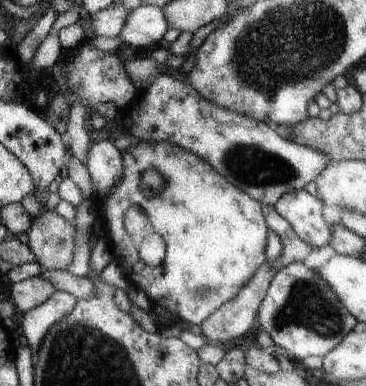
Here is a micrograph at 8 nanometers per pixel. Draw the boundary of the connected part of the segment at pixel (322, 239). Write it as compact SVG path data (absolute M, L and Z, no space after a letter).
M303 188L294 189L292 191L286 191L274 203L273 208L276 213L285 219L290 227L294 230L294 233L302 239L306 245L312 245L313 247L322 247L328 244L330 241L330 235L332 235L331 225L324 221L322 213L323 201L316 196L308 194Z

